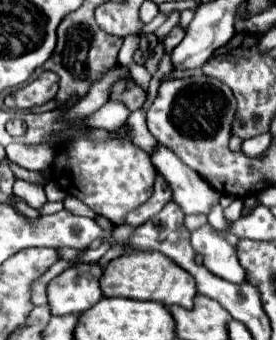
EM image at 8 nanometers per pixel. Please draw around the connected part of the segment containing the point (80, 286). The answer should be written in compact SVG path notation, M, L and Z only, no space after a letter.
M78 264L66 268L48 286L48 302L56 316L82 314L104 294L100 290L100 264Z

